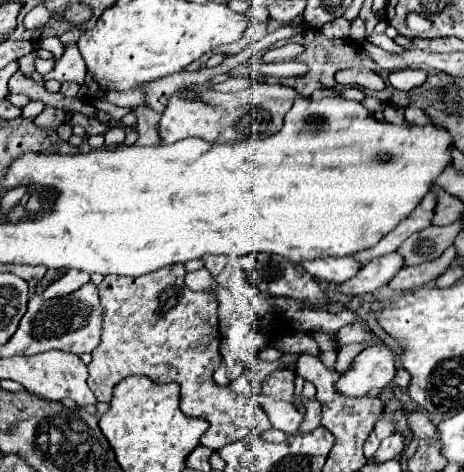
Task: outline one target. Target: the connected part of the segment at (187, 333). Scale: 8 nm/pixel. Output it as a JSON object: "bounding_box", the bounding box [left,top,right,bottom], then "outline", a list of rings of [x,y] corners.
{"bounding_box":[87,265,271,449],"outline":[[[167,265],[157,269],[155,273],[147,273],[143,277],[117,277],[105,275],[99,283],[99,297],[103,305],[103,333],[101,343],[93,349],[93,361],[87,365],[89,369],[89,387],[95,393],[97,401],[111,401],[113,387],[129,377],[129,375],[147,375],[159,383],[177,381],[181,385],[181,409],[193,417],[207,417],[209,429],[201,437],[201,445],[209,449],[221,449],[227,443],[239,441],[249,433],[265,431],[271,427],[265,411],[253,397],[235,395],[229,387],[219,387],[213,381],[213,371],[221,363],[219,353],[219,329],[217,329],[217,299],[213,293],[197,291],[193,293],[185,285],[185,267],[183,265]]]}

